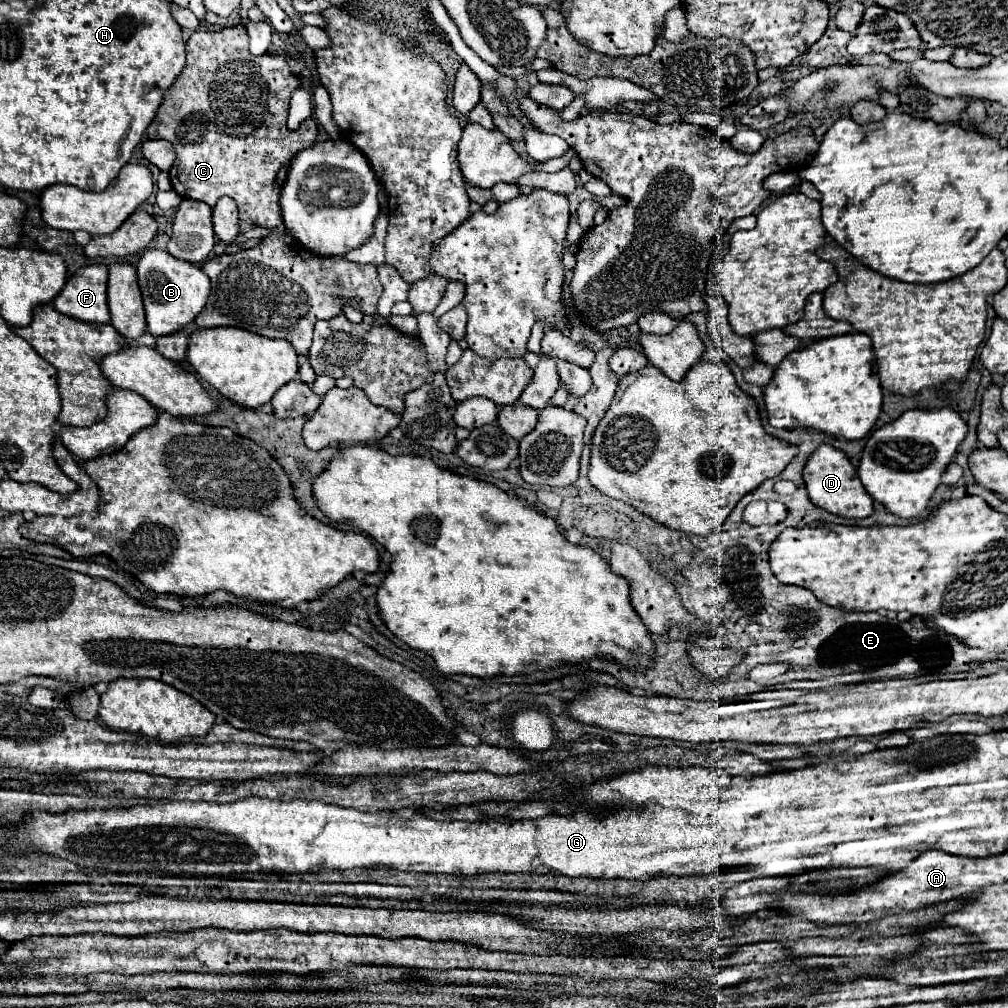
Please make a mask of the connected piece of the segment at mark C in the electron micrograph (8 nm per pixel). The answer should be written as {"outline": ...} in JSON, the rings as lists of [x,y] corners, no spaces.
{"outline":[[[237,23],[237,25],[231,25],[231,27],[223,27],[219,31],[195,31],[189,41],[187,41],[187,65],[183,69],[183,73],[179,75],[179,79],[173,83],[173,87],[165,93],[165,99],[157,111],[157,117],[155,121],[147,127],[147,137],[149,139],[165,139],[169,141],[173,147],[175,147],[175,153],[177,153],[177,159],[173,163],[173,167],[169,169],[169,177],[171,177],[171,185],[173,189],[181,195],[181,197],[187,197],[187,199],[197,199],[197,201],[203,201],[203,203],[209,203],[213,207],[213,203],[217,203],[219,197],[227,195],[231,197],[235,203],[237,203],[237,209],[239,209],[239,219],[245,221],[245,223],[251,223],[251,225],[259,225],[259,227],[267,227],[267,229],[275,229],[283,223],[283,217],[281,217],[281,209],[279,209],[279,191],[283,189],[283,183],[285,183],[285,177],[287,177],[287,171],[289,171],[289,163],[291,159],[301,151],[301,149],[307,149],[313,145],[315,137],[317,137],[317,123],[313,119],[307,119],[301,123],[301,127],[297,131],[289,131],[287,129],[287,115],[289,115],[289,99],[291,99],[291,93],[301,87],[301,81],[291,73],[287,61],[283,59],[283,55],[277,55],[277,53],[265,53],[265,55],[251,55],[249,53],[249,39],[247,39],[247,31],[243,27],[243,23]]]}

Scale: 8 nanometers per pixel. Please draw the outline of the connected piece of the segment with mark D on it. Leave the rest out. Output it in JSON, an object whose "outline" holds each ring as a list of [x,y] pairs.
{"outline":[[[819,445],[809,457],[803,467],[803,481],[809,493],[809,499],[813,505],[849,519],[863,519],[873,513],[873,499],[861,485],[855,467],[847,459],[847,455],[841,449],[835,449],[833,445]]]}

